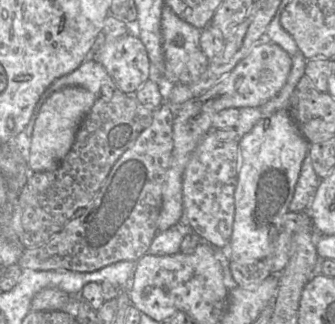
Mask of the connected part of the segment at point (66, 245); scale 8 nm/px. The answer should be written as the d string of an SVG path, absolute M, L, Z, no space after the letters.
M163 101L153 112L152 124L140 133L134 145L113 165L96 196L86 207L85 213L80 217L73 217L47 242L36 247L24 248L17 264L22 269L40 271L68 269L77 272L93 272L119 261L136 262L146 254L153 239L159 233L157 221L162 206L166 172L172 158L174 116L174 108Z

